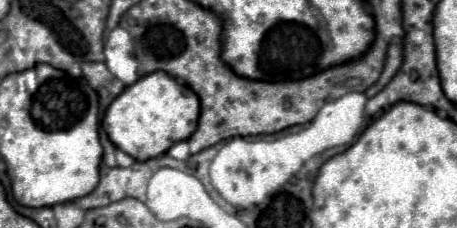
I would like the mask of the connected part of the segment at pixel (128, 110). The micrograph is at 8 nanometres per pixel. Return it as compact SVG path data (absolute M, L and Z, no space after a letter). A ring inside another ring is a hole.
M154 71L138 79L134 85L128 85L110 103L102 127L118 149L128 153L136 161L144 161L162 155L174 143L188 139L198 127L198 117L200 117L198 95L190 87L180 85L168 73Z

